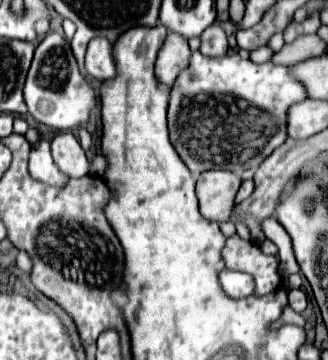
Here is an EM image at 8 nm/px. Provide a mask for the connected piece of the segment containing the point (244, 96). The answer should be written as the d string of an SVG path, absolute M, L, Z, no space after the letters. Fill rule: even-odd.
M194 51L188 67L184 67L178 75L178 87L172 87L170 93L170 141L194 175L200 175L208 169L228 169L240 175L246 169L256 169L276 147L286 141L288 109L306 97L306 87L292 77L288 65L276 65L272 61L258 65L250 59L242 59L238 53L206 57L200 51Z

